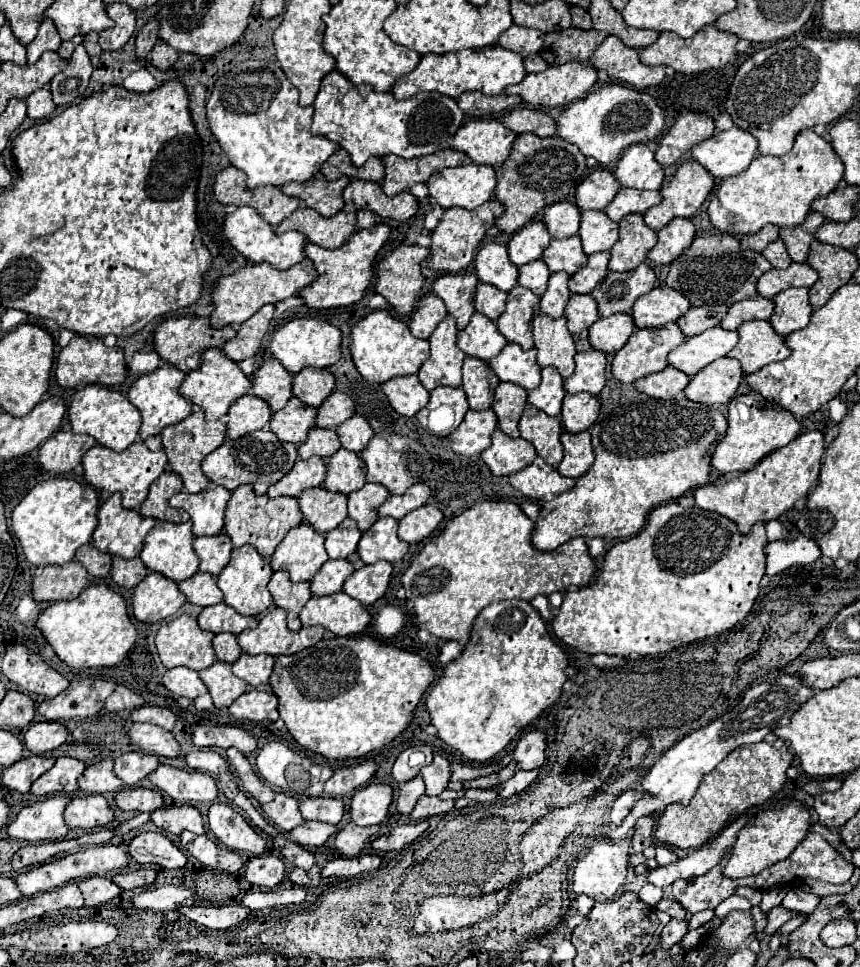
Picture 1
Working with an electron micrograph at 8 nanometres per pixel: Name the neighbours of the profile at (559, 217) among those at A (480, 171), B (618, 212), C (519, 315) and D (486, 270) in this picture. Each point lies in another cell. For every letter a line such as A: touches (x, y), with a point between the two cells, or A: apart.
A: apart
B: apart
C: apart
D: apart

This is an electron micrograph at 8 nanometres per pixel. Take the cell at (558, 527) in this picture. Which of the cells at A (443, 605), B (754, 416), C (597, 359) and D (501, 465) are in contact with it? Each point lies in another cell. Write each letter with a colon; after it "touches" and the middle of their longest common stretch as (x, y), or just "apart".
A: touches (556, 546)
B: touches (717, 442)
C: touches (603, 386)
D: apart

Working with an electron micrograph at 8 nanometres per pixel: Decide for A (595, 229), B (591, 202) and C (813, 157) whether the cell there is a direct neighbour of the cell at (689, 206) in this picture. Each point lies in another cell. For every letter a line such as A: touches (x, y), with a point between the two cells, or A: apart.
A: apart
B: apart
C: touches (711, 191)

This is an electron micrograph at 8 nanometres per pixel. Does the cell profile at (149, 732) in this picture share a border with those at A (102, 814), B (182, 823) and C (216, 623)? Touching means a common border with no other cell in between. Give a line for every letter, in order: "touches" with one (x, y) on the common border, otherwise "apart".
A: apart
B: apart
C: apart

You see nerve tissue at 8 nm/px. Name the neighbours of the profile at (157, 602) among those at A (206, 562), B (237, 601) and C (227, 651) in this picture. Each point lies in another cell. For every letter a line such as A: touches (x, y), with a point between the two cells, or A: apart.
A: apart
B: apart
C: apart

